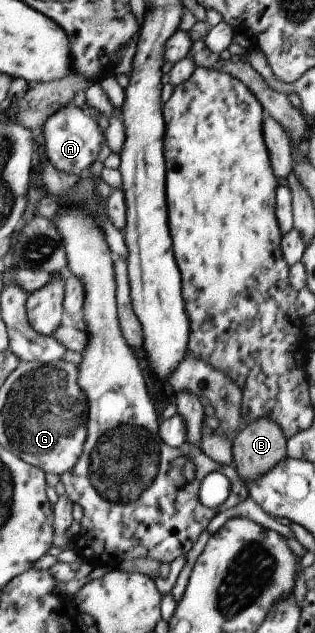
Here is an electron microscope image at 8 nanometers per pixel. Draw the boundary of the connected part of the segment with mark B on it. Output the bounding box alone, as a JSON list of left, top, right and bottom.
[232,419,288,482]

